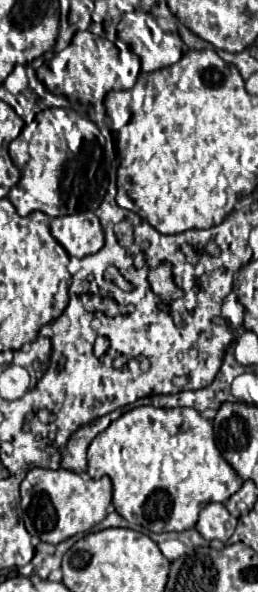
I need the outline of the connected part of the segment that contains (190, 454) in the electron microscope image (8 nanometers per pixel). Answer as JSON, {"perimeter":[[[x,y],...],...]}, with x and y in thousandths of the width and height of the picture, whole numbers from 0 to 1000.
{"perimeter":[[[589,684],[504,691],[465,708],[434,711],[426,721],[349,748],[337,779],[337,799],[357,809],[388,809],[403,802],[434,809],[446,863],[488,880],[605,900],[744,894],[791,853],[876,846],[938,819],[938,809],[922,809],[915,796],[876,782],[829,748],[822,711],[791,708],[760,691],[605,691]]]}

